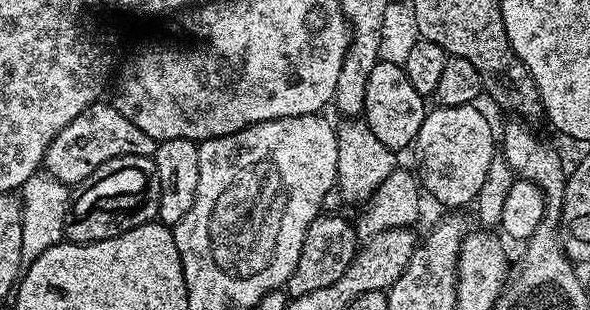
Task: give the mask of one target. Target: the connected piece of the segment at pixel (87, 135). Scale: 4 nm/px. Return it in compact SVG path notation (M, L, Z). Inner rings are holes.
M96 103L81 111L81 115L62 129L47 148L46 172L68 187L79 186L86 177L93 175L93 171L97 171L97 167L101 167L101 163L109 159L117 159L121 155L155 156L157 142L154 139L145 135L137 123L129 123L129 119L125 119L114 104L102 104Z

